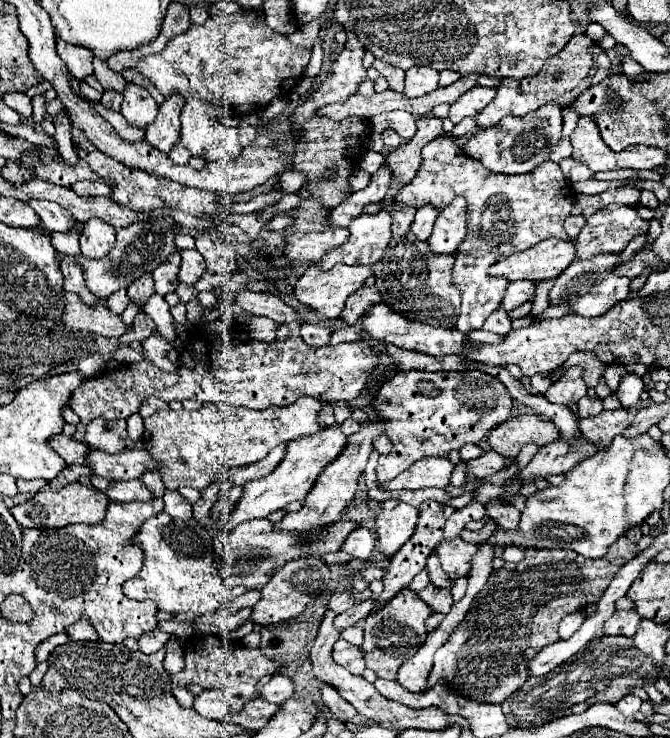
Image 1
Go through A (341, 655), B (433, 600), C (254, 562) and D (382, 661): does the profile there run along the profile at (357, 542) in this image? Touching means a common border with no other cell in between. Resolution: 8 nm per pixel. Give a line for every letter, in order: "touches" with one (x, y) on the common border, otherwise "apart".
A: apart
B: apart
C: touches (347, 535)
D: apart

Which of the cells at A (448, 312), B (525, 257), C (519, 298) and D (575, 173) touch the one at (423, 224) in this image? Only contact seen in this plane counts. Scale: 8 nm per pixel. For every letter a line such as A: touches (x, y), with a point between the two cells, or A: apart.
A: touches (417, 237)
B: apart
C: apart
D: apart

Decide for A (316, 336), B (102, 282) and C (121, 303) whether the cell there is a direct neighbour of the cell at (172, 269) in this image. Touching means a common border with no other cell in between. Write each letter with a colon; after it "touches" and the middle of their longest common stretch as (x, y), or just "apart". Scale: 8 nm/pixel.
A: apart
B: touches (163, 262)
C: apart

